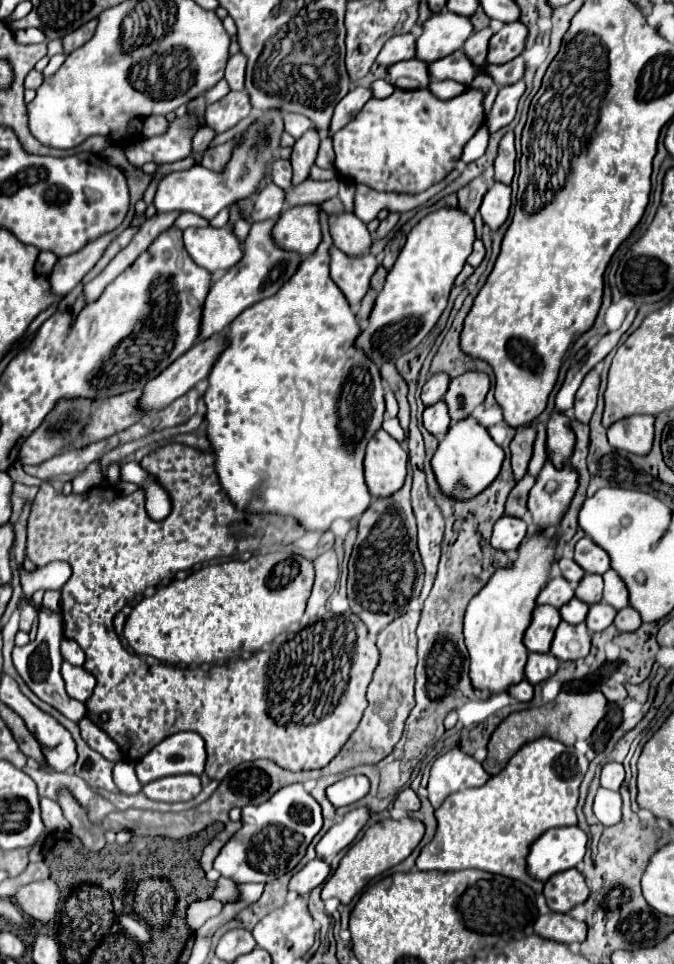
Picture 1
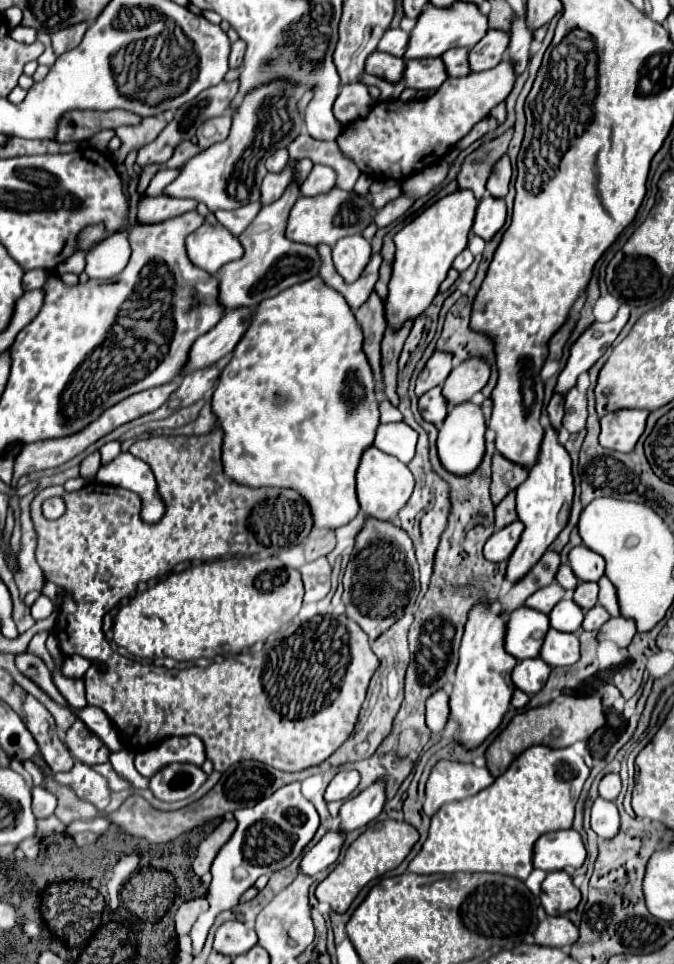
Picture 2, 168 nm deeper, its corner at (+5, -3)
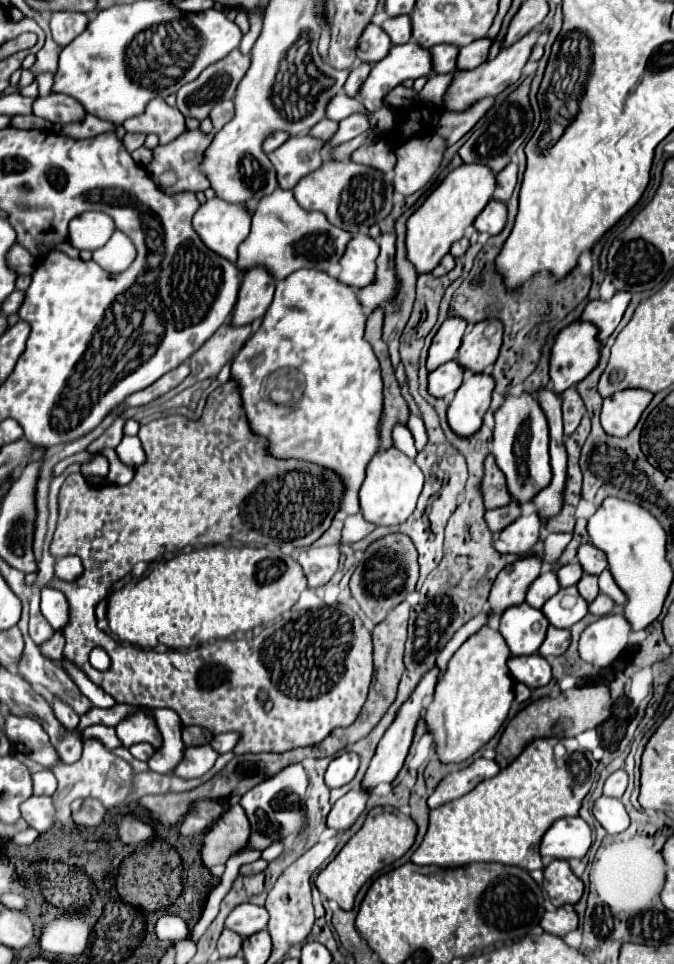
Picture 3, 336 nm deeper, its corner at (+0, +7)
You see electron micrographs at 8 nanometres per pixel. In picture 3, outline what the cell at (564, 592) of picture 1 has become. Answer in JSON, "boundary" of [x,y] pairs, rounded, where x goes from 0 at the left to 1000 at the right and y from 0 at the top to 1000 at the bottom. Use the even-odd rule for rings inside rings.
{"boundary":[[[809,592],[803,594],[794,605],[788,605],[788,611],[782,613],[782,621],[779,626],[785,626],[794,632],[803,632],[806,626],[820,619],[826,613],[832,611],[832,607],[826,605],[826,596],[820,592]]]}

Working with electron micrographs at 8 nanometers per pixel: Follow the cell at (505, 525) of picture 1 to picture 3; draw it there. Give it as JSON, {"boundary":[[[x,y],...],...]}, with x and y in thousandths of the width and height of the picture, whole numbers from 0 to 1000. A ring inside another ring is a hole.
{"boundary":[[[797,532],[773,534],[758,547],[740,553],[740,559],[734,561],[734,570],[740,570],[740,574],[779,576],[803,559],[803,547],[806,540],[800,538]]]}

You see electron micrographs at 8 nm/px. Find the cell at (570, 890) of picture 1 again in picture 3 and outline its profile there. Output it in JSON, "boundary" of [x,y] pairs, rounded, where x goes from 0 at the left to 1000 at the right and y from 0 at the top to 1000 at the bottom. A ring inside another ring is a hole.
{"boundary":[[[820,891],[809,901],[806,901],[806,920],[815,928],[815,935],[823,941],[835,939],[853,939],[862,928],[865,928],[865,916],[856,912],[844,899],[844,893],[835,891]]]}

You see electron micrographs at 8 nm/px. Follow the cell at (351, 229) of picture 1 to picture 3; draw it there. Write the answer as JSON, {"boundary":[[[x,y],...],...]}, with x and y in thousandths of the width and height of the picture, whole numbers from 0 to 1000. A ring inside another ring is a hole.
{"boundary":[[[527,244],[515,254],[512,265],[506,267],[506,285],[503,291],[539,300],[556,291],[556,269],[562,265],[562,254],[547,244]]]}

